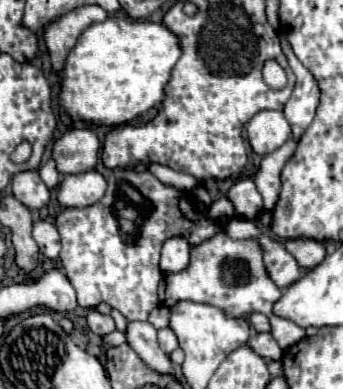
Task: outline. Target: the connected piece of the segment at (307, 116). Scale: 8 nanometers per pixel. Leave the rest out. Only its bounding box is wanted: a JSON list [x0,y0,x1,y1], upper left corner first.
[281,39,319,141]

